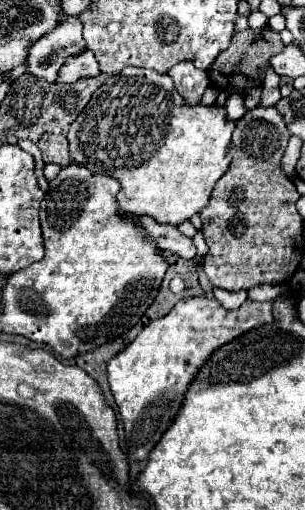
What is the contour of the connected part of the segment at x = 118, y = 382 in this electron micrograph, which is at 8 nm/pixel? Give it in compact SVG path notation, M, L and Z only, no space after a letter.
M210 297L178 301L168 315L146 325L138 337L108 363L108 383L124 429L130 431L138 421L138 431L150 431L150 437L160 437L172 423L188 383L208 359L210 351L270 321L270 301L256 303L246 299L244 305L240 305L236 311L226 311L216 299Z

